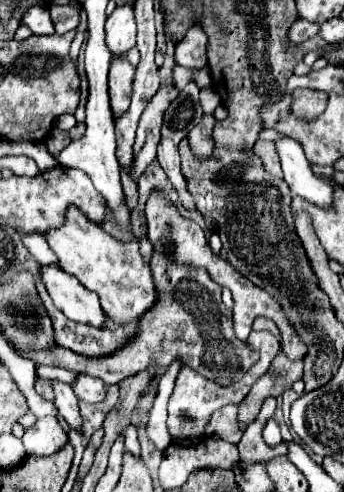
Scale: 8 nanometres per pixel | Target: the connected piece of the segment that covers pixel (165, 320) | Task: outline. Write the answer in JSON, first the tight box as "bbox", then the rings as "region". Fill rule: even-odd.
{"bbox":[26,249,258,385],"region":[[[156,249],[150,267],[158,299],[154,307],[138,319],[138,331],[120,349],[116,349],[116,353],[110,353],[108,357],[84,357],[56,345],[56,349],[40,349],[36,353],[26,353],[26,357],[40,365],[64,367],[72,373],[88,373],[102,379],[106,385],[116,385],[140,369],[148,369],[148,365],[158,365],[156,371],[162,371],[178,355],[184,365],[192,367],[206,379],[216,379],[222,375],[228,377],[228,367],[248,371],[258,355],[250,351],[244,341],[236,339],[232,331],[232,311],[228,311],[220,299],[222,287],[214,283],[204,269],[176,265]]]}

